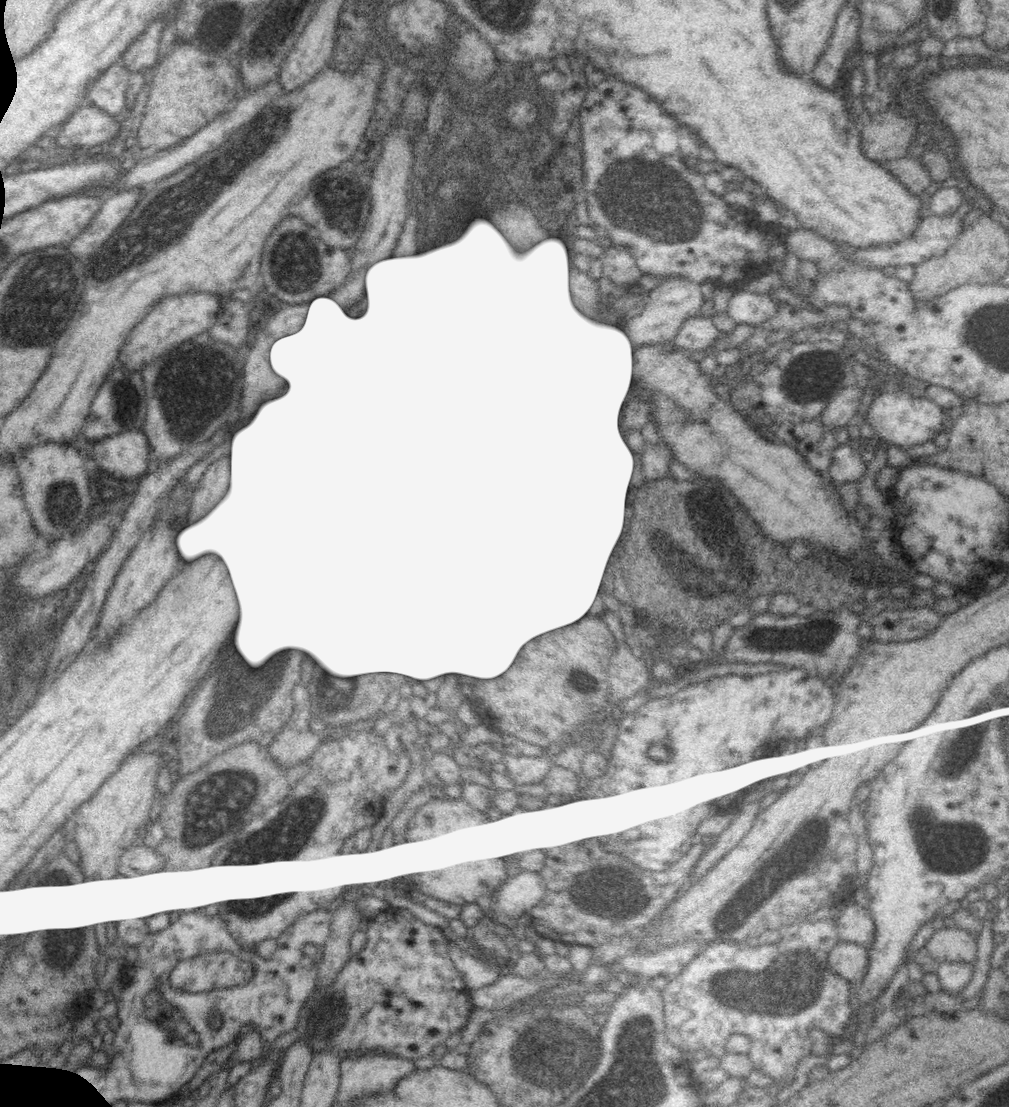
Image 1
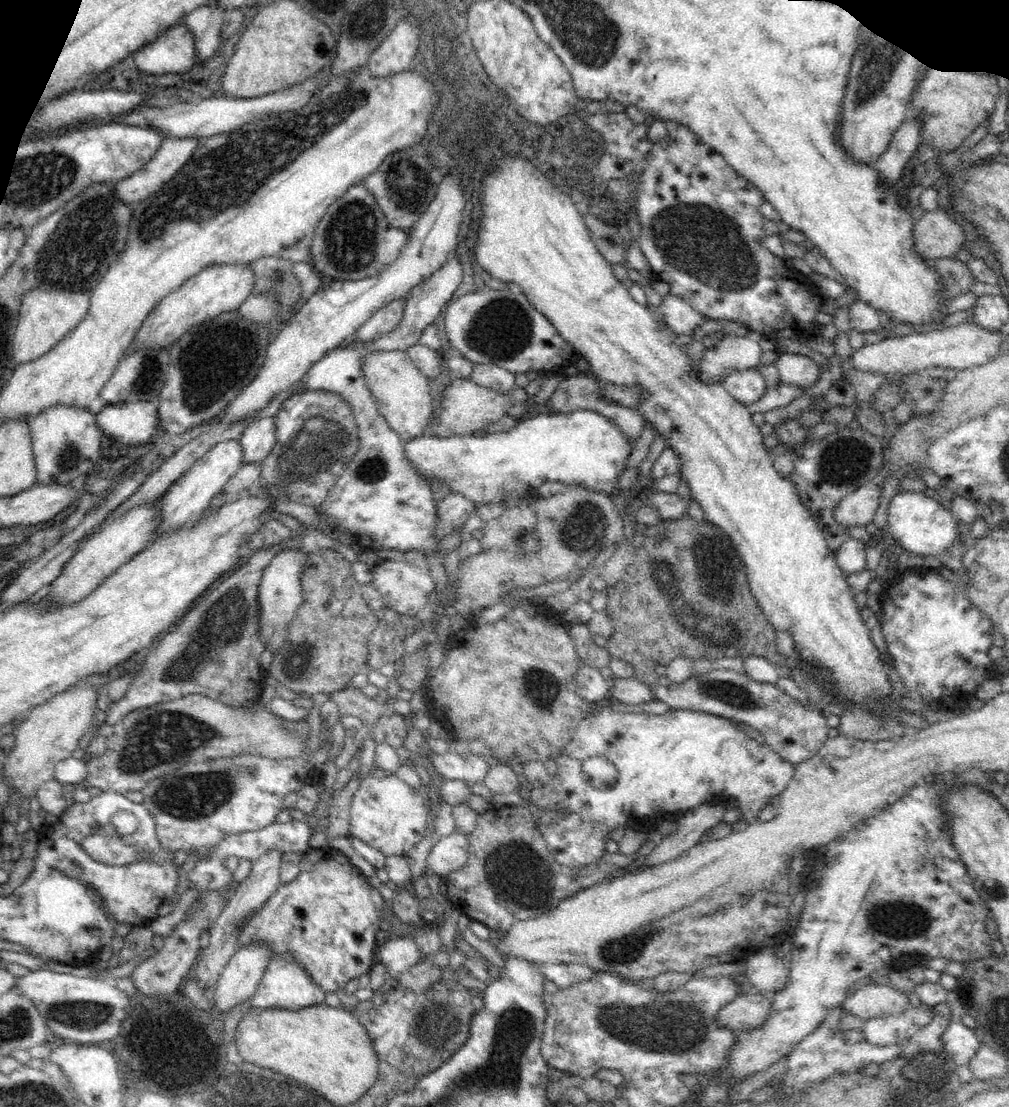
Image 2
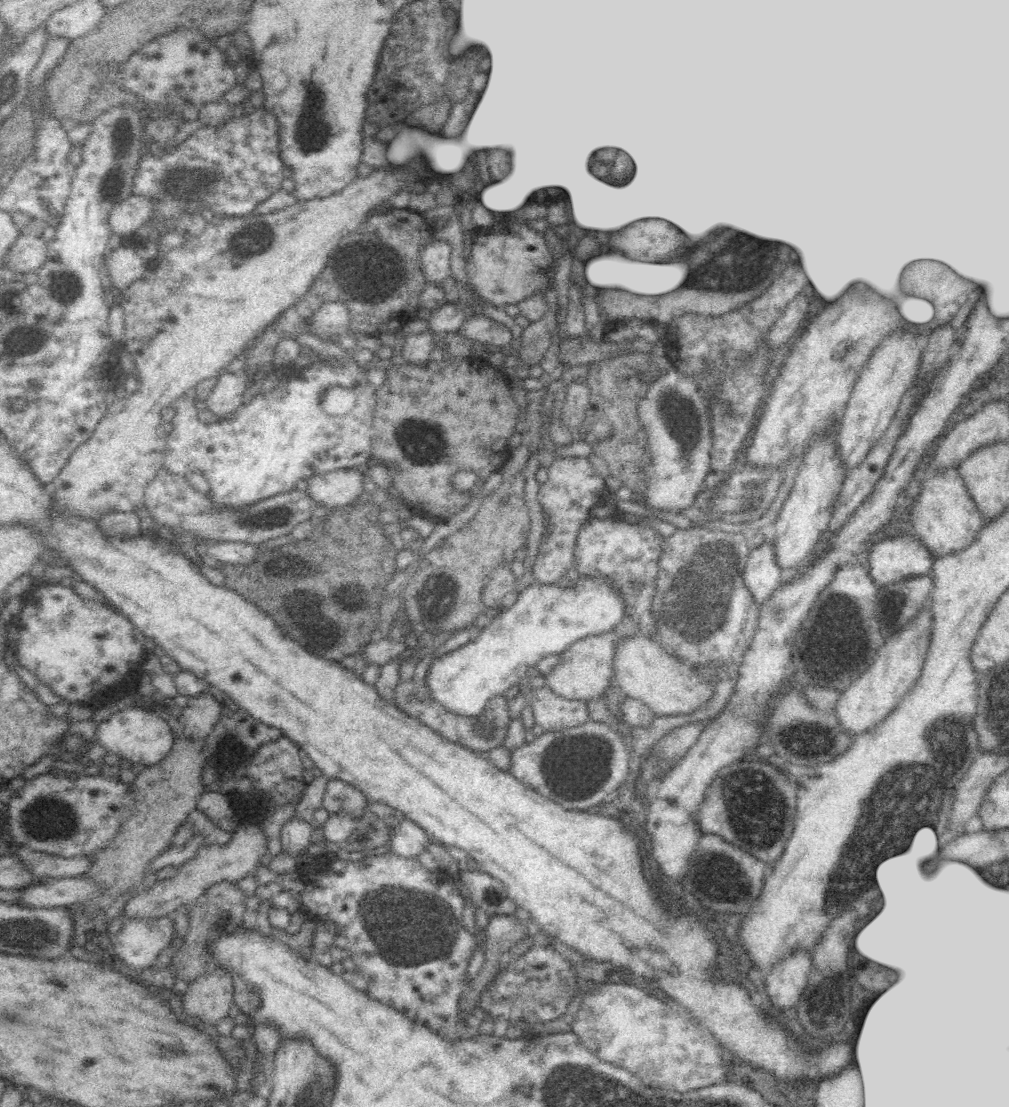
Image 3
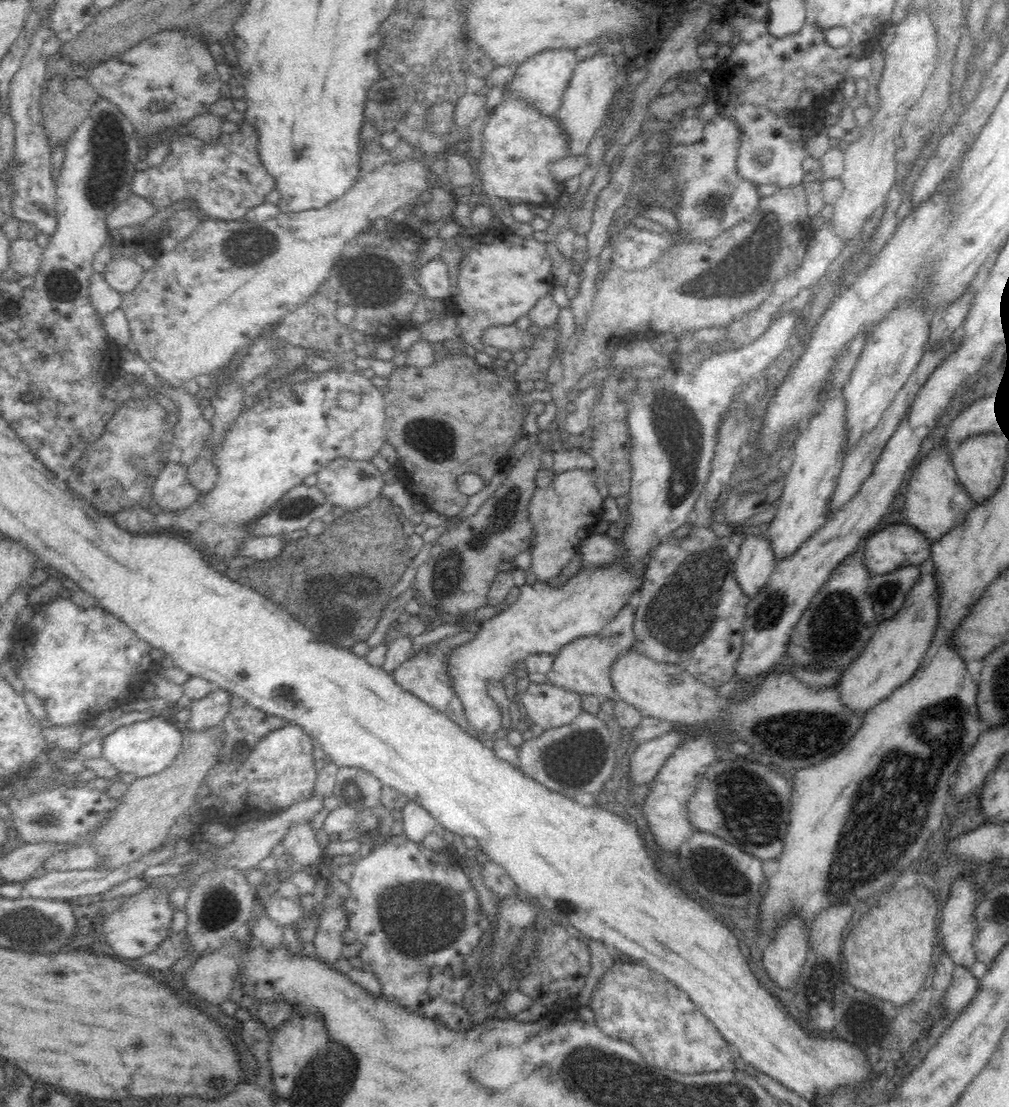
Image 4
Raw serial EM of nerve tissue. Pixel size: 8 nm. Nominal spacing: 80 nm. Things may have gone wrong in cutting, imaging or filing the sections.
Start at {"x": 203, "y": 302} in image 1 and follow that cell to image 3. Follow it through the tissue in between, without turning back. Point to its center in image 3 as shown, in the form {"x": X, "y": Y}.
{"x": 864, "y": 704}

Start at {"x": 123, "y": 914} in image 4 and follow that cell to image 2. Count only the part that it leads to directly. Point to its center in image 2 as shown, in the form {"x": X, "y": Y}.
{"x": 992, "y": 311}

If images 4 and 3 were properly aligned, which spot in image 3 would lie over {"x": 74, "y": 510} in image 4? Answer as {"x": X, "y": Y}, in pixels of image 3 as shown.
{"x": 66, "y": 509}

